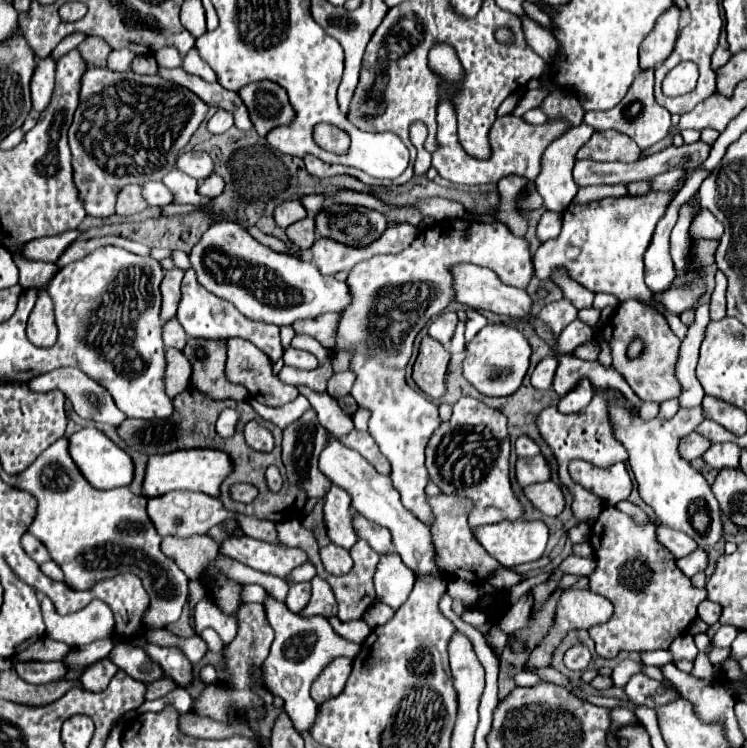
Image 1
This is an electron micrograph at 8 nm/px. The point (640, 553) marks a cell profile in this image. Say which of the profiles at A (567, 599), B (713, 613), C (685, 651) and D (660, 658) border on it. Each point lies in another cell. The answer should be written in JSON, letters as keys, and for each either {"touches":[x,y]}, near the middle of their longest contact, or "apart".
{"A":{"touches":[609,601]},"B":{"touches":[698,605]},"C":{"touches":[675,639]},"D":{"touches":[652,649]}}

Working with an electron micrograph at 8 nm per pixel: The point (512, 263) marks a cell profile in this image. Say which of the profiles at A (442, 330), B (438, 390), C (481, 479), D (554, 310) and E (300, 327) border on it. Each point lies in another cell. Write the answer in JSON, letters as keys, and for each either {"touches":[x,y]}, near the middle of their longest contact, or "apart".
{"A":{"touches":[435,316]},"B":{"touches":[427,395]},"C":{"touches":[424,451]},"D":"apart","E":{"touches":[335,331]}}

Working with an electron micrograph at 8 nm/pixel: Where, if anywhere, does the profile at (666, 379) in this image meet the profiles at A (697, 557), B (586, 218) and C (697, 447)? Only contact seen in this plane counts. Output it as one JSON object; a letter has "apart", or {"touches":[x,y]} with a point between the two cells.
{"A":"apart","B":{"touches":[638,300]},"C":"apart"}

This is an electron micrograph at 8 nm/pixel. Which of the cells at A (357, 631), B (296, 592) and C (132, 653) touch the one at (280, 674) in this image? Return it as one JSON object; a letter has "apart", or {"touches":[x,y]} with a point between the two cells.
{"A":{"touches":[339,634]},"B":{"touches":[290,609]},"C":"apart"}

